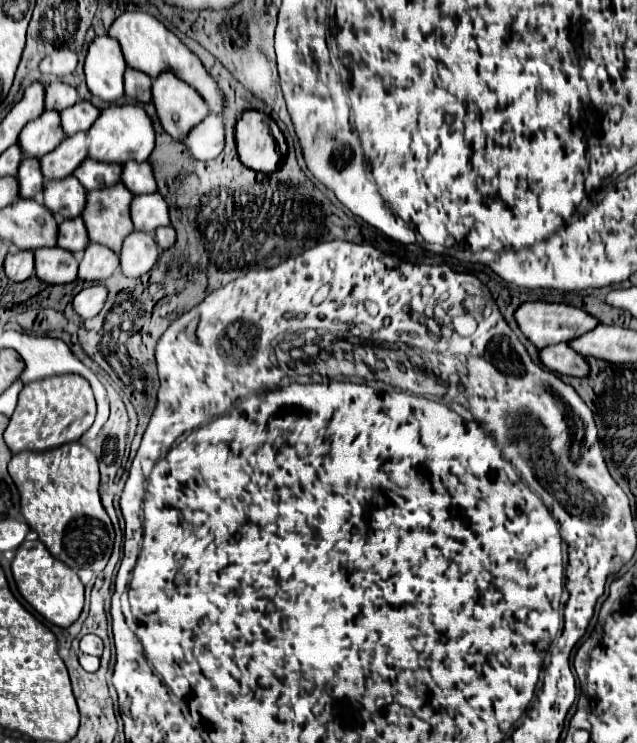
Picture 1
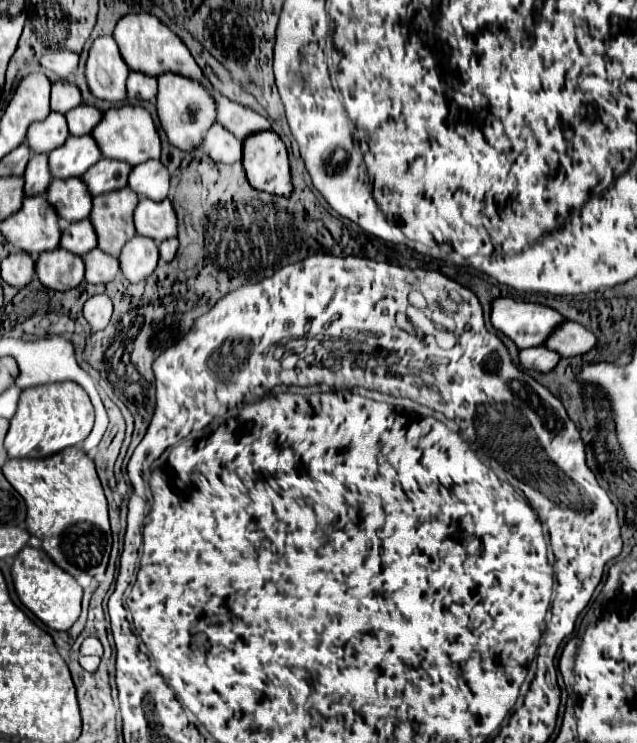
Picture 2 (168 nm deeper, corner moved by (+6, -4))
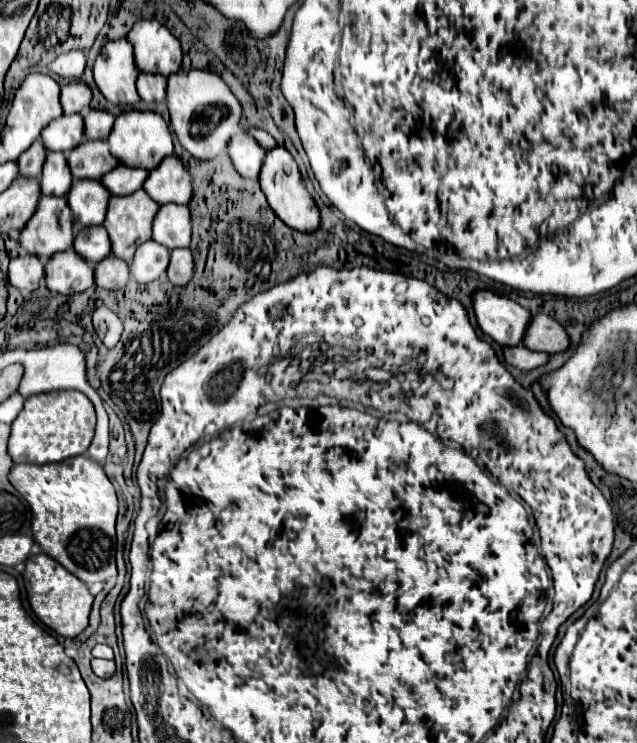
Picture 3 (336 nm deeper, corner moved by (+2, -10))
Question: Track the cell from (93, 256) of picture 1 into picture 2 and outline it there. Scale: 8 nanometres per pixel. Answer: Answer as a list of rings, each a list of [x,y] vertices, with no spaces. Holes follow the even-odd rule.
[[[98,248],[90,250],[84,256],[84,264],[86,264],[86,282],[90,284],[104,284],[114,280],[114,276],[118,274],[118,260]]]

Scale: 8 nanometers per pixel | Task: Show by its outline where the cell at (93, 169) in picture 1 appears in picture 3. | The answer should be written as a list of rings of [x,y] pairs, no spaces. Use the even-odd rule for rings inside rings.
[[[120,164],[120,166],[116,166],[114,170],[110,170],[108,174],[102,176],[102,184],[112,194],[126,196],[126,194],[142,188],[148,174],[150,172],[146,172],[144,168],[126,168],[126,164]]]

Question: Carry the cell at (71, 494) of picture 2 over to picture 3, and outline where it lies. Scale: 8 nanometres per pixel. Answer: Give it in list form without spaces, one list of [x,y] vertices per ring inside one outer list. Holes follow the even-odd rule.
[[[74,456],[62,464],[16,464],[10,472],[12,486],[28,500],[32,508],[32,532],[34,540],[42,546],[44,554],[58,560],[68,572],[78,576],[86,584],[104,582],[116,576],[116,516],[118,500],[112,482],[104,468],[88,456]]]

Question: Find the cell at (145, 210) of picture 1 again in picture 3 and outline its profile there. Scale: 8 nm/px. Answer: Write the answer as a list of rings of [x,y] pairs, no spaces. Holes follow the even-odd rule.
[[[164,204],[160,206],[154,218],[154,234],[152,238],[164,244],[168,250],[188,248],[192,236],[190,210],[180,204]]]

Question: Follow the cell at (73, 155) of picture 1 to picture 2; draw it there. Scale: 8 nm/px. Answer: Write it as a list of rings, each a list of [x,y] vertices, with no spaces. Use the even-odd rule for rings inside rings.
[[[70,136],[60,148],[48,154],[52,178],[82,176],[98,160],[100,160],[100,150],[92,136],[82,136],[82,138]]]

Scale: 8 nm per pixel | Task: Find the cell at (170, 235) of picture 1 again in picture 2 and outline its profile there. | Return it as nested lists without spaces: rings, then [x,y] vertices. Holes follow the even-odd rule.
[[[176,238],[164,240],[164,242],[160,244],[160,258],[162,258],[164,262],[170,262],[170,260],[174,258],[174,254],[176,254],[176,248],[178,248],[178,240],[176,240]]]

